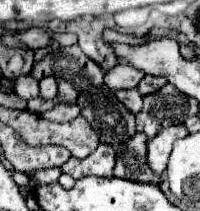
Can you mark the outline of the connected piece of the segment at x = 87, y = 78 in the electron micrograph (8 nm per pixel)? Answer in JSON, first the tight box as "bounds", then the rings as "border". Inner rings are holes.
{"bounds":[31,46,135,146],"border":[[[57,46],[55,52],[51,50],[41,62],[35,62],[31,74],[41,80],[43,76],[53,76],[57,78],[59,84],[59,104],[77,104],[81,108],[81,114],[91,122],[93,130],[97,130],[99,140],[101,142],[109,142],[111,146],[117,146],[125,140],[129,140],[129,136],[135,130],[135,114],[131,110],[127,110],[115,96],[113,90],[109,90],[103,82],[105,72],[101,70],[101,66],[97,62],[93,62],[89,56],[85,56],[81,52],[79,46],[71,46],[71,48],[63,48]],[[53,60],[55,60],[55,72],[53,72]]]}

